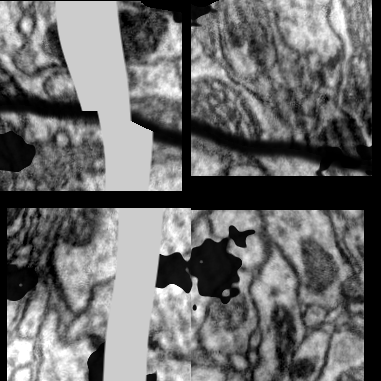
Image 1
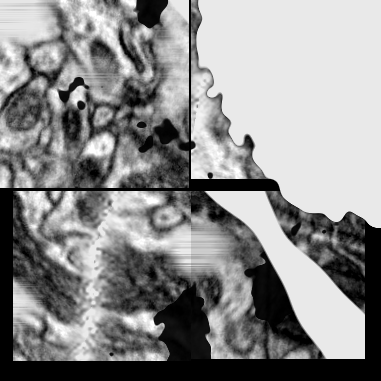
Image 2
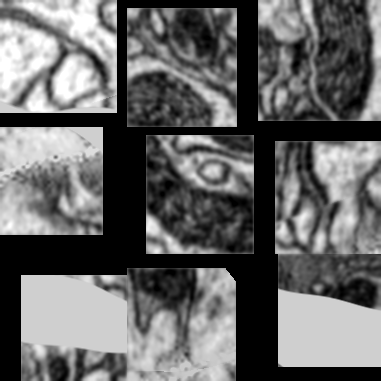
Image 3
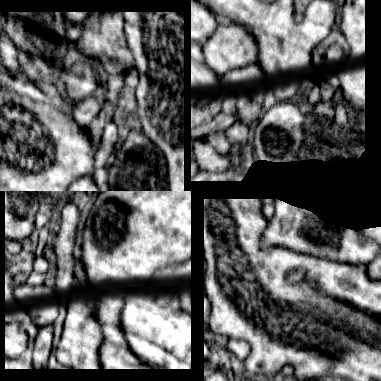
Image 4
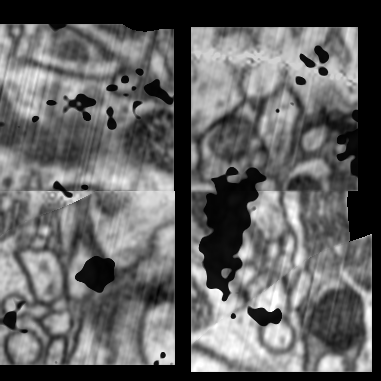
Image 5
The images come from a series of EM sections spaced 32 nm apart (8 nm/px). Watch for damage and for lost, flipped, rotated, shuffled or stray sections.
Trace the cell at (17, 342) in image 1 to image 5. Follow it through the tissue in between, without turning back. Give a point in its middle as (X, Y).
(58, 324)

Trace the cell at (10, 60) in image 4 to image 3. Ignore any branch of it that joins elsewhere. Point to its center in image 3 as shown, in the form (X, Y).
(156, 19)

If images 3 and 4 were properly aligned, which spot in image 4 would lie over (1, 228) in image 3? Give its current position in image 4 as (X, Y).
(124, 326)

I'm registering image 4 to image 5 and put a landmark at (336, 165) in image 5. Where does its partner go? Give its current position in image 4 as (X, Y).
(310, 114)

